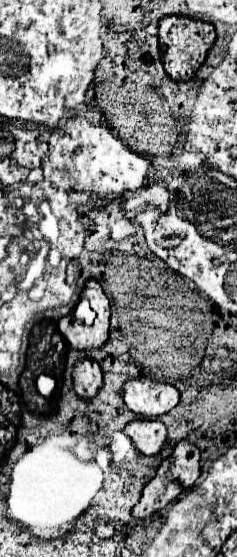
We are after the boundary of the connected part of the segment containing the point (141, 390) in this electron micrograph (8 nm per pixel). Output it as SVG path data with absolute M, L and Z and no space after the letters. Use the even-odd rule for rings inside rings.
M139 376L123 384L123 402L137 416L157 418L179 404L179 390L173 384Z

